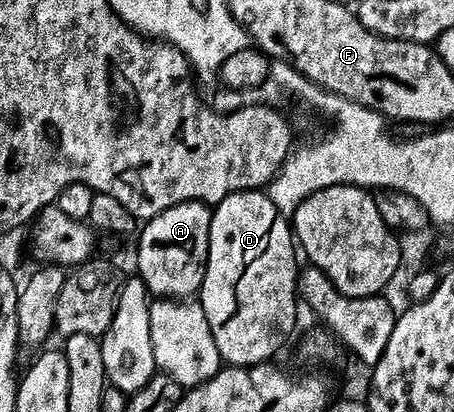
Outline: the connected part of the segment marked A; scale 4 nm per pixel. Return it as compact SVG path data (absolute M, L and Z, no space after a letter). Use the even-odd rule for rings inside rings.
M180 202L147 220L139 228L140 240L136 243L136 267L140 270L137 271L139 279L148 286L149 296L162 299L192 299L199 292L206 273L211 220L212 210L209 204Z

